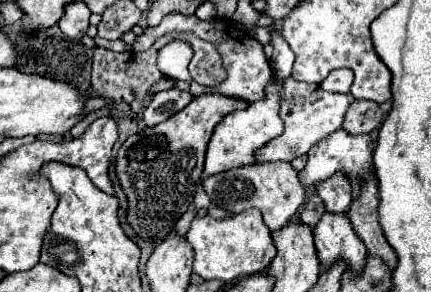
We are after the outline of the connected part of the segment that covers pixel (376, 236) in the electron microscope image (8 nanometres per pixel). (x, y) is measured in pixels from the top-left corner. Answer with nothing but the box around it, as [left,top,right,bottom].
[348,177,396,271]

